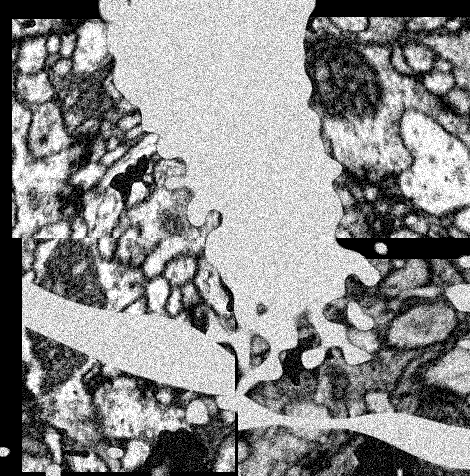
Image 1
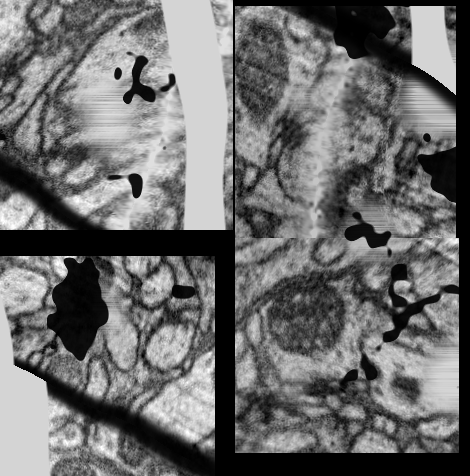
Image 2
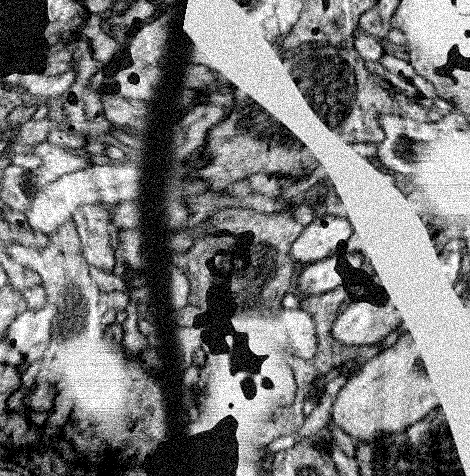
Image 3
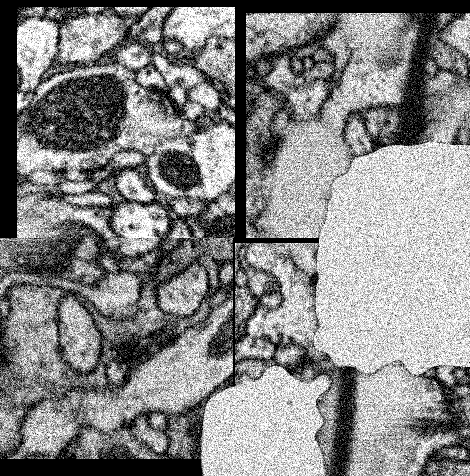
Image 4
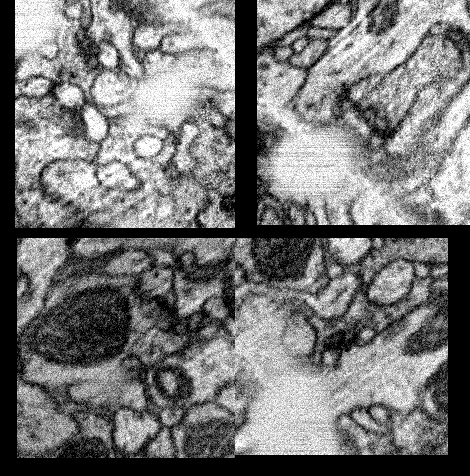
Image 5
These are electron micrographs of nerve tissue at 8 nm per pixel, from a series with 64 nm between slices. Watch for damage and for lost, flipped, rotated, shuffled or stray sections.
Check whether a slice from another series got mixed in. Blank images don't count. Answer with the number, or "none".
none

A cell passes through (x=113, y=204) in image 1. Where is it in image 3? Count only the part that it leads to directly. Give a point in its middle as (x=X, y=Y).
(x=98, y=235)

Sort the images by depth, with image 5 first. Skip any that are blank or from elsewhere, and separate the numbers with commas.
5, 4, 3, 2, 1

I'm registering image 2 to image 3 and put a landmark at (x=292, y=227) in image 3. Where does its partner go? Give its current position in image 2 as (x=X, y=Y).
(x=340, y=435)

